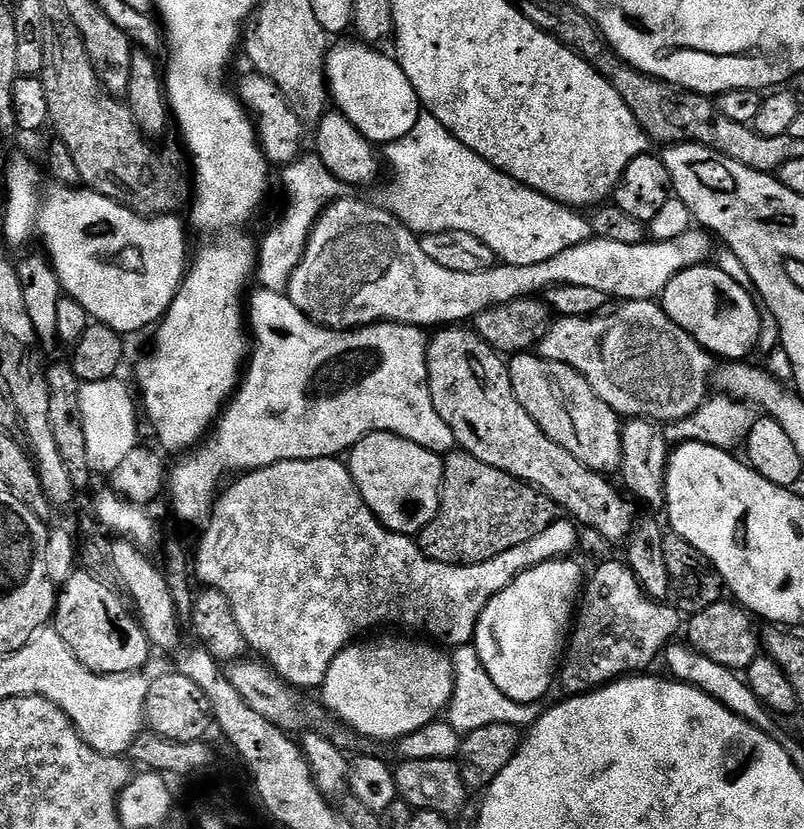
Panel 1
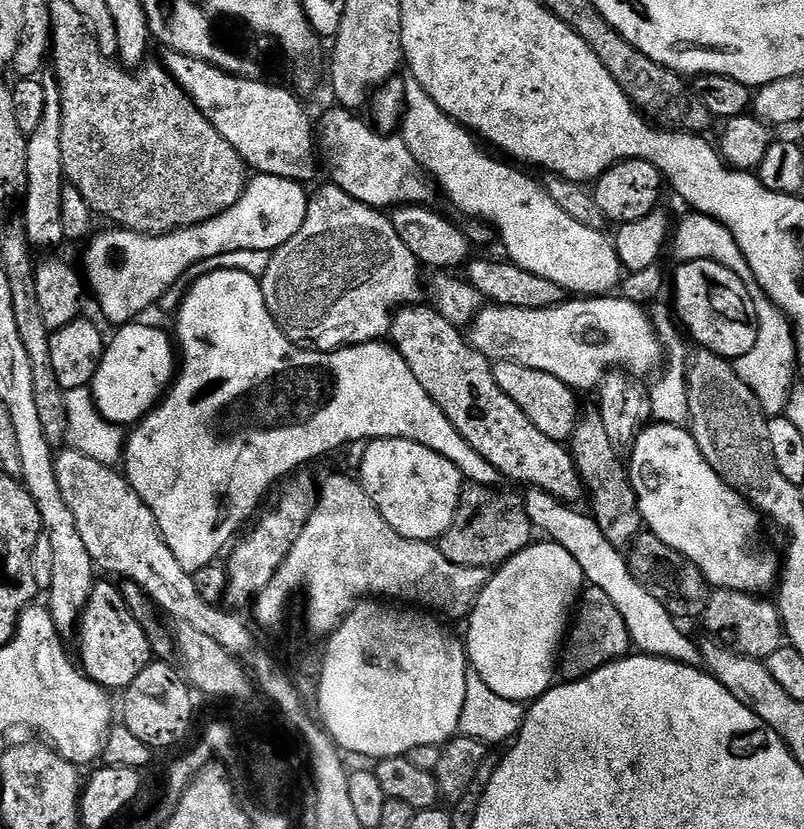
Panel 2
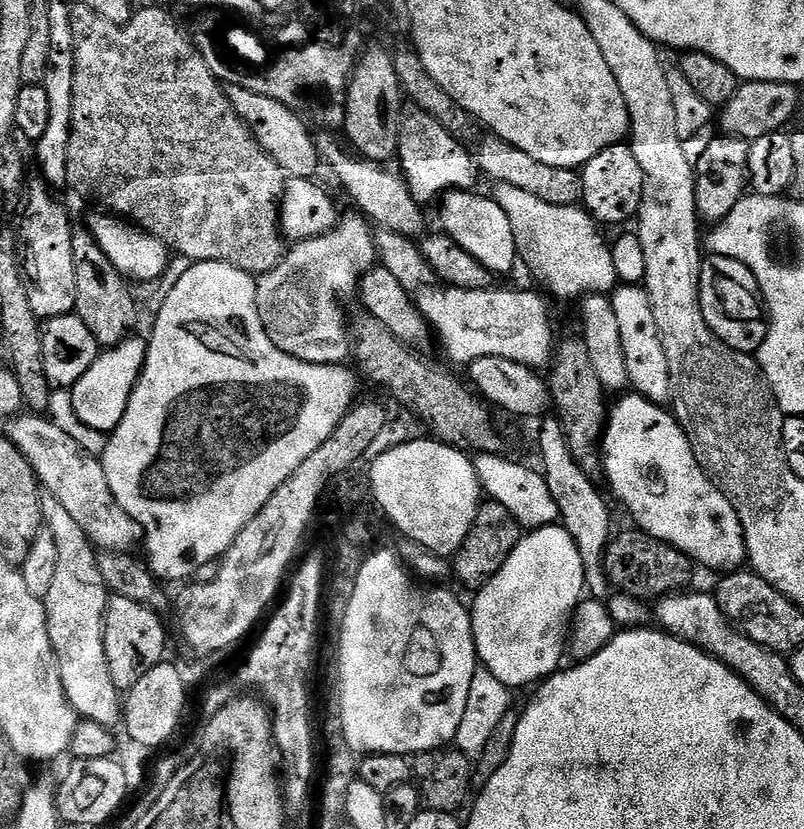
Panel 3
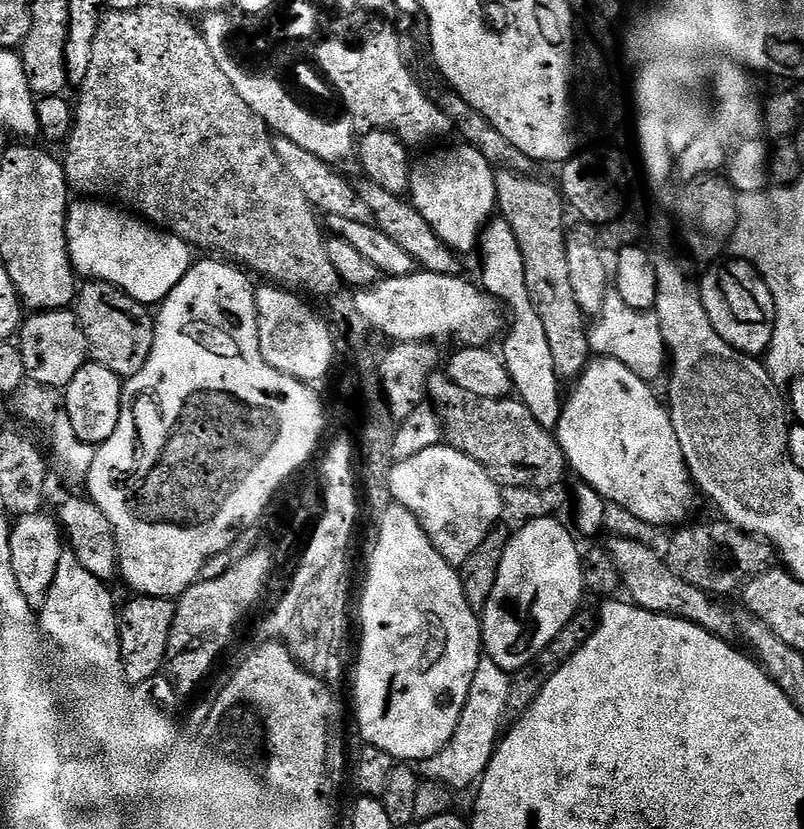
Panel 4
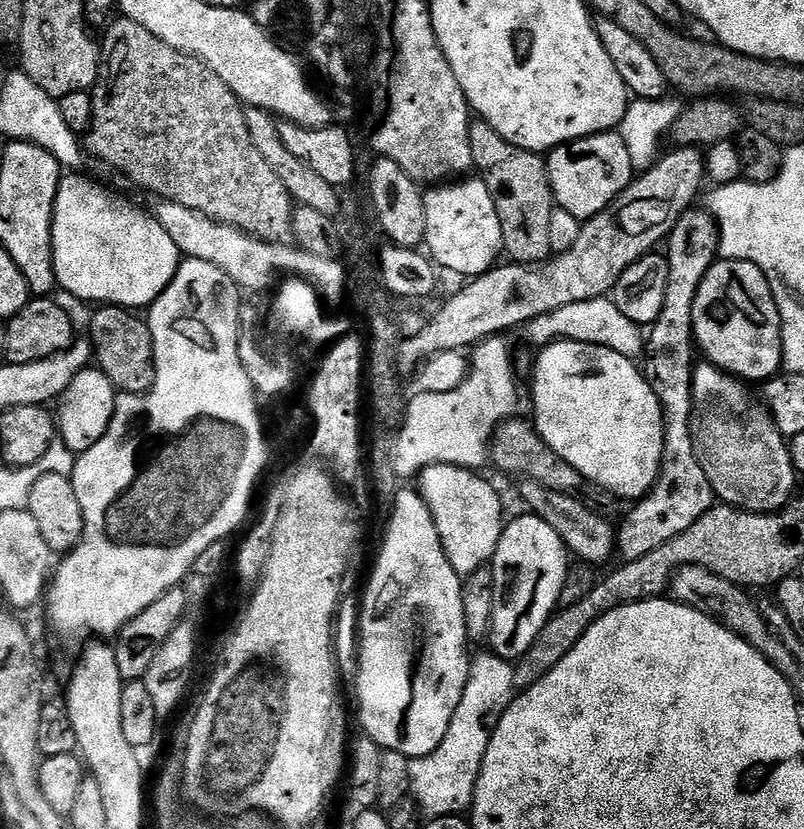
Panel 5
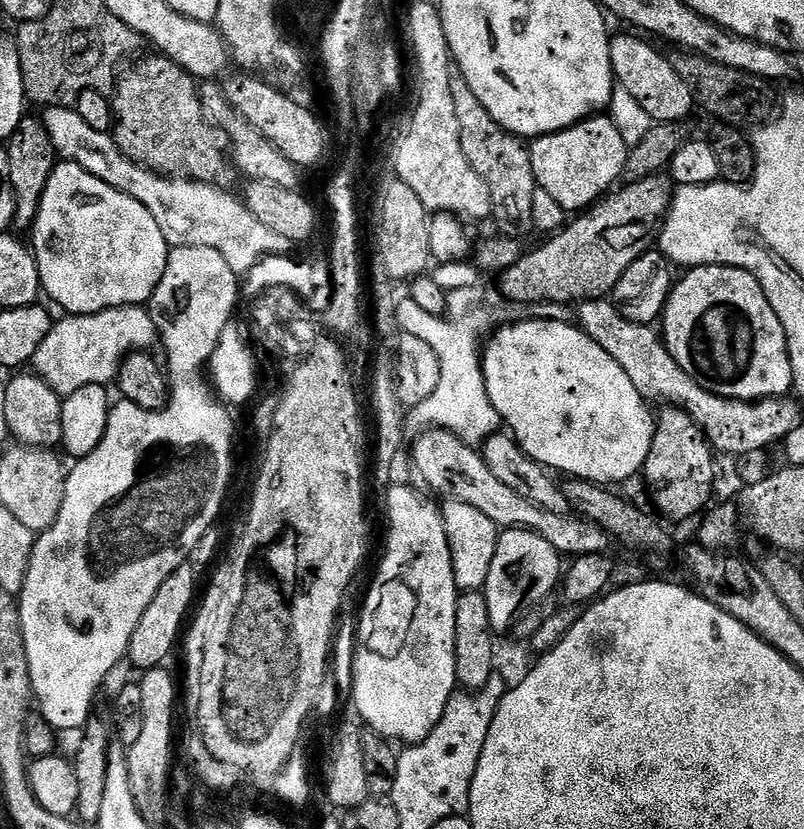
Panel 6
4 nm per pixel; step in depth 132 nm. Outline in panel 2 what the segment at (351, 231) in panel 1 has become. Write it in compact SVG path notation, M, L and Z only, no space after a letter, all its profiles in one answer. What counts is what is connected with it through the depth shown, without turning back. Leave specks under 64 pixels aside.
M332 182L326 184L325 188L320 188L316 193L314 191L311 193L306 222L302 222L302 230L298 230L298 234L294 234L294 238L290 238L290 242L286 242L271 253L270 266L263 276L259 277L259 282L270 314L276 319L277 326L293 342L303 342L305 345L322 352L335 352L338 348L346 348L353 344L371 344L383 341L392 331L392 317L405 306L419 305L425 299L426 288L422 283L422 276L420 280L420 272L422 273L420 261L414 258L414 254L410 254L410 246L406 246L406 242L402 242L402 238L398 236L398 230L394 230L391 219L381 209L372 208L370 205L356 201L350 194L344 193Z

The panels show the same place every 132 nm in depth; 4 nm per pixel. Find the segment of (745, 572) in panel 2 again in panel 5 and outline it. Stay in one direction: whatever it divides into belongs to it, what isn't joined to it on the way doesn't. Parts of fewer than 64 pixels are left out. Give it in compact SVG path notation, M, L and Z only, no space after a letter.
M557 338L544 346L540 356L538 352L534 360L534 367L530 373L530 379L532 379L532 412L536 415L534 417L536 432L563 460L570 462L570 466L574 466L574 470L581 472L591 484L596 484L599 488L605 488L606 491L613 492L617 498L624 502L627 502L627 500L632 500L628 502L639 501L641 496L645 496L652 489L660 473L660 463L662 462L664 415L654 390L650 390L650 382L646 382L643 371L638 367L637 361L633 357L623 356L602 346L574 342L567 338Z

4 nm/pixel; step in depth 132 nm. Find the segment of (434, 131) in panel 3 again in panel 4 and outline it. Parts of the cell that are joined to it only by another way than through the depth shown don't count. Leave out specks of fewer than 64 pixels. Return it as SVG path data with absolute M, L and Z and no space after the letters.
M467 144L450 150L432 152L411 165L408 196L422 218L430 224L436 236L453 252L466 256L466 253L477 249L479 236L491 219L496 208L496 170L476 147Z

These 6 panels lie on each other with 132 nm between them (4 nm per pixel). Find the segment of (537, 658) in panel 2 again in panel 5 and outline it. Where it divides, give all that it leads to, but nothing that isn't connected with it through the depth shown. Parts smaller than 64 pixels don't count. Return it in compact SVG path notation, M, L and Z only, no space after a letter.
M529 514L505 523L504 533L500 535L490 567L494 574L494 618L490 648L503 660L515 662L526 654L526 650L530 650L530 646L534 646L534 638L538 638L542 626L546 626L546 622L559 609L559 594L562 593L562 586L570 567L570 553L564 547L562 538L554 534L554 526L542 522L542 518Z

